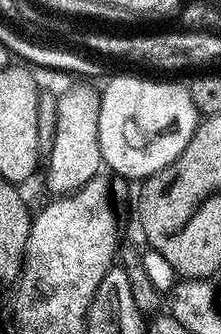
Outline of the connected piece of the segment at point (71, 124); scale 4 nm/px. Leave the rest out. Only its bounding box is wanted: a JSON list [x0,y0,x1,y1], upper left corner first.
[46,83,102,195]

